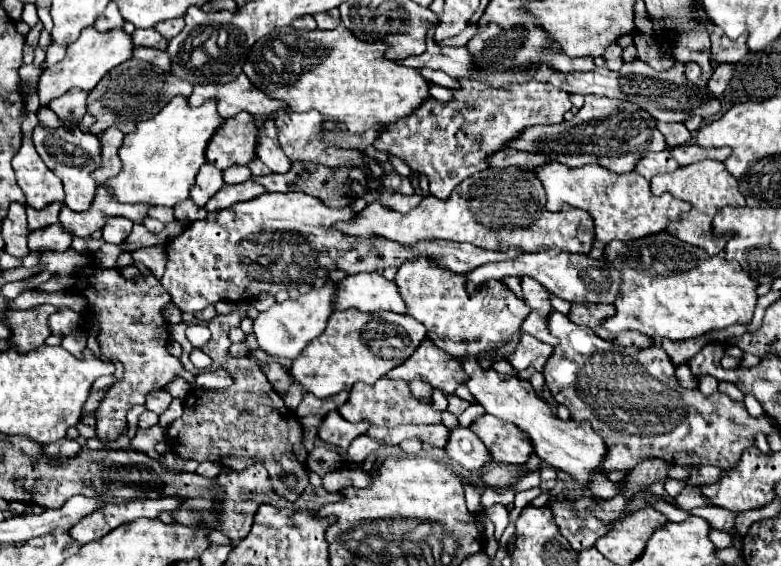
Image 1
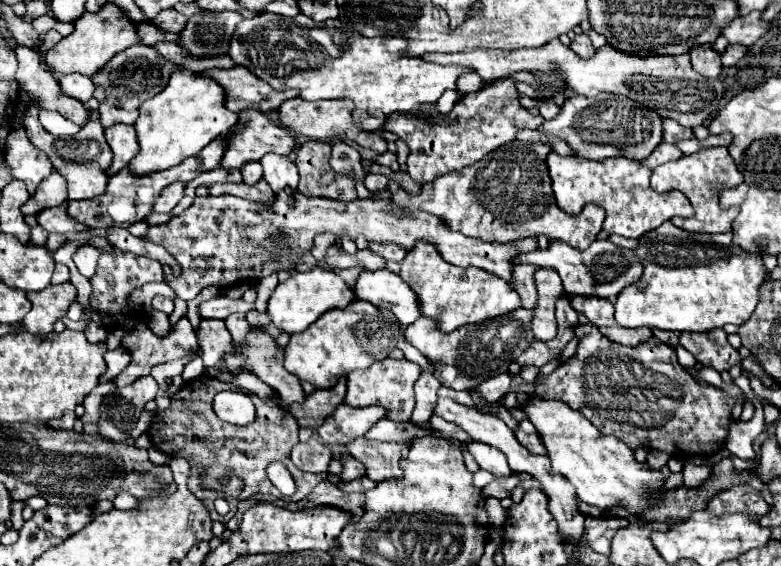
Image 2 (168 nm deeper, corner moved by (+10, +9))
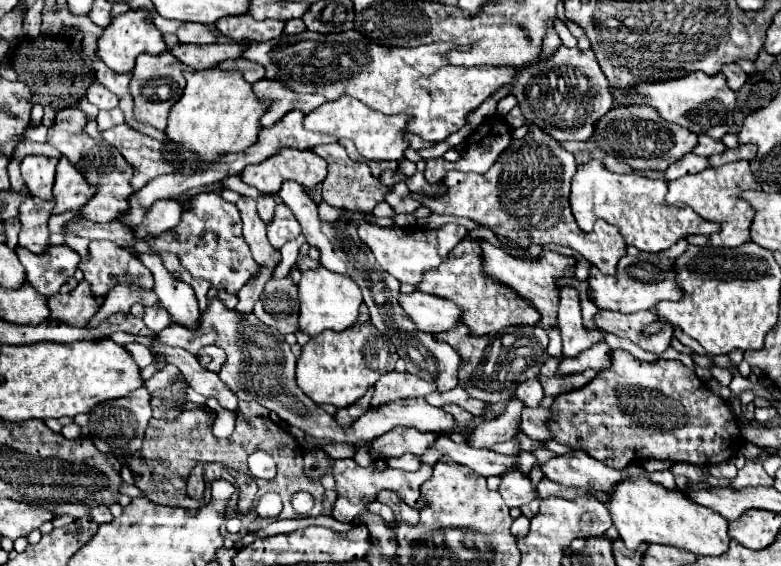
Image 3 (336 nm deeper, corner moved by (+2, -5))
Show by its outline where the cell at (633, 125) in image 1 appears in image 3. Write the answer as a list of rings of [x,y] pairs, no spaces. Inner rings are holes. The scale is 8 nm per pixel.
[[[640,105],[612,107],[602,119],[596,121],[594,129],[596,133],[592,141],[596,137],[602,137],[602,151],[606,151],[608,155],[616,157],[622,163],[628,163],[636,171],[664,171],[664,167],[672,165],[676,159],[680,159],[680,155],[692,151],[692,147],[698,141],[698,137],[688,129],[664,123],[664,119],[656,115],[656,111]],[[598,127],[602,127],[600,135]]]

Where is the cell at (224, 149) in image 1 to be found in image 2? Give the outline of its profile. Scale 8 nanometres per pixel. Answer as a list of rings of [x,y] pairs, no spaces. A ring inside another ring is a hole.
[[[244,111],[238,113],[240,121],[236,125],[236,133],[228,139],[228,149],[222,157],[222,167],[226,169],[242,169],[250,161],[260,161],[266,153],[278,153],[278,155],[290,155],[298,145],[296,145],[296,135],[288,133],[288,129],[276,125],[270,117],[266,117],[260,111]]]

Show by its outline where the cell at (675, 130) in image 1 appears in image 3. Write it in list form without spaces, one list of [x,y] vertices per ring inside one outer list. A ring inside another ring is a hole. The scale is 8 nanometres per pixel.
[[[702,135],[702,137],[698,137],[698,143],[696,143],[696,147],[692,149],[696,155],[702,155],[702,157],[710,157],[710,155],[714,155],[714,153],[722,153],[726,147],[720,143],[720,141],[716,141],[716,139],[708,139],[706,135]]]

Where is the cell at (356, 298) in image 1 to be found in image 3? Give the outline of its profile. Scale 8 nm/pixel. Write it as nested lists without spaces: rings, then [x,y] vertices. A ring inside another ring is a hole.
[[[414,291],[410,295],[400,293],[398,303],[406,317],[424,333],[440,333],[458,325],[460,309],[452,301],[446,301],[436,295]]]

